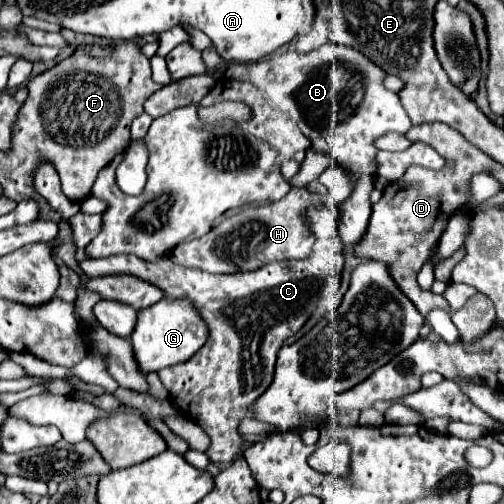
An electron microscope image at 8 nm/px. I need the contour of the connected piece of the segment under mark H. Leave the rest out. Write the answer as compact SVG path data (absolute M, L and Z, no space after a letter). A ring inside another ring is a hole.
M292 188L278 202L242 210L236 216L226 218L224 222L214 226L202 238L178 244L176 250L170 252L170 260L178 266L200 268L212 274L236 274L236 272L258 270L260 266L276 260L306 258L312 252L314 236L310 236L300 214L304 208L308 208L318 200L320 198L310 194L306 188ZM216 238L218 238L218 254L216 254Z

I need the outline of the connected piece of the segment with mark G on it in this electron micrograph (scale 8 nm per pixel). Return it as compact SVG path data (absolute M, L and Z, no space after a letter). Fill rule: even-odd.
M160 300L154 306L148 306L138 312L136 328L130 336L136 364L140 366L142 374L160 372L166 366L180 364L192 358L206 342L208 328L186 300Z

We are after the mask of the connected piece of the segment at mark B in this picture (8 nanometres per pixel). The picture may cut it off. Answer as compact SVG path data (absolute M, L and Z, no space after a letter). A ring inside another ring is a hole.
M324 44L308 54L288 50L260 62L232 62L226 70L226 78L244 82L250 80L256 88L266 92L278 110L296 118L300 130L310 138L314 152L328 154L332 162L340 164L352 176L352 194L338 208L338 234L342 240L360 240L372 214L370 192L374 190L376 182L378 154L374 142L388 132L406 134L412 128L412 120L402 108L398 94L386 90L380 82L384 78L384 70L348 46ZM352 84L364 84L362 102L354 108Z

